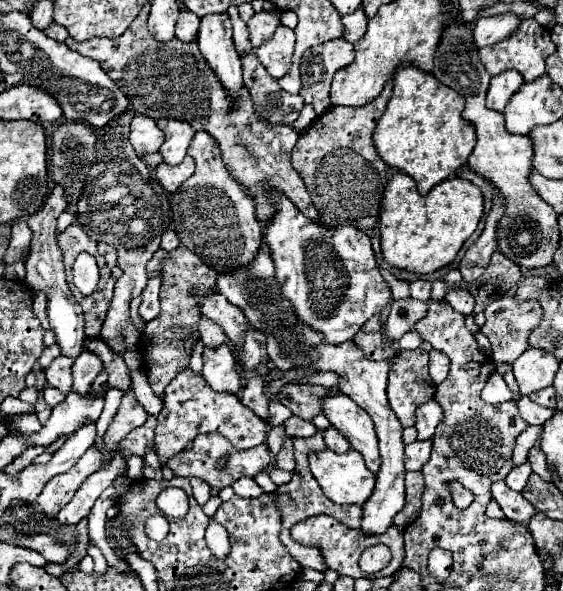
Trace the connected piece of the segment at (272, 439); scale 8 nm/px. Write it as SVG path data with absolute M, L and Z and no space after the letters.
M275 426L275 428L271 428L269 430L269 434L267 434L267 446L271 448L271 452L273 454L277 454L279 452L279 448L281 448L281 444L283 444L283 440L285 440L287 436L285 436L285 430L283 430L283 426Z

